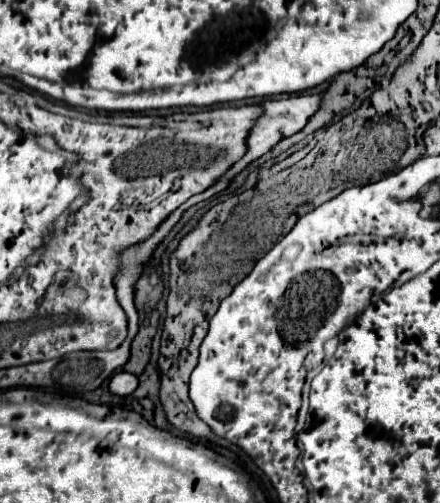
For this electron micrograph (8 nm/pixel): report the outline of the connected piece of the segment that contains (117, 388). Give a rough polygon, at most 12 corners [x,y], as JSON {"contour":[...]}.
{"contour":[[117,372],[109,380],[109,392],[129,396],[137,388],[137,376]]}

